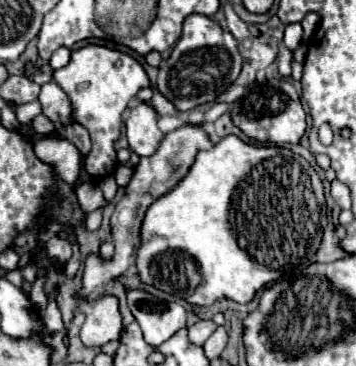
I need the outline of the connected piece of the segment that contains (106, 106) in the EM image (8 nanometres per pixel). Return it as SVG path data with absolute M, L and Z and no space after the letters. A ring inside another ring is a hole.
M87 45L87 47L73 51L71 61L63 69L57 69L53 73L53 79L55 83L61 85L61 89L67 95L71 95L73 117L79 119L79 123L89 129L93 149L91 149L91 155L85 159L87 173L91 173L91 177L111 175L117 167L115 143L121 137L123 111L127 109L129 99L135 97L139 89L149 85L149 77L143 65L129 53L109 49L103 45ZM87 119L95 119L95 125L91 127Z

